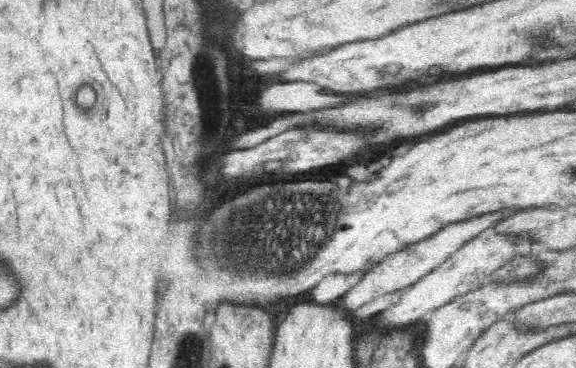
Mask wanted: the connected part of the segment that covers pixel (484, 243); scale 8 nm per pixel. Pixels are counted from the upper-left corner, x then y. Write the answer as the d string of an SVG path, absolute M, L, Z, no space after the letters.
M492 230L478 233L468 243L465 243L456 253L453 253L444 263L434 268L430 273L421 277L416 283L402 290L398 302L372 317L384 329L398 329L426 318L436 308L450 303L455 297L481 288L488 284L492 273L498 271L505 263L524 257L534 252L531 239L526 234L500 234Z

